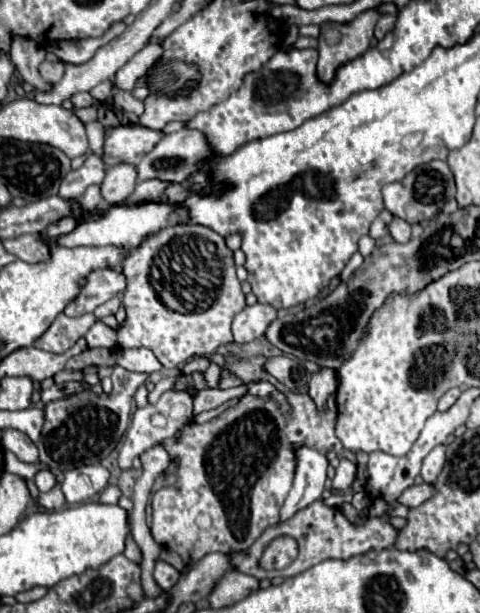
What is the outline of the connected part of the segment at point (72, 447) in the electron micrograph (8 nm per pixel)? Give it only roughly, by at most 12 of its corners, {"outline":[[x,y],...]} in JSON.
{"outline":[[115,367],[113,391],[49,401],[37,443],[59,471],[101,463],[149,375]]}

